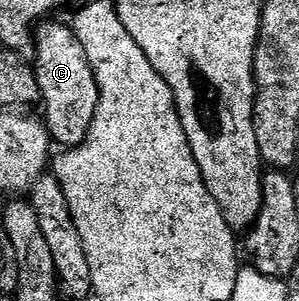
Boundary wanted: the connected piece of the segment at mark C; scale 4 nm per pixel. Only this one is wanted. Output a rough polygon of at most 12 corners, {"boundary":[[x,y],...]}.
{"boundary":[[68,24],[35,30],[43,120],[81,145],[99,87]]}

